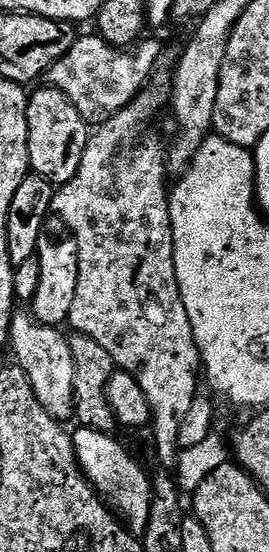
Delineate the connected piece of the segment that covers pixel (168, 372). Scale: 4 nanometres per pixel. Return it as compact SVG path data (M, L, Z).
M162 72L154 75L153 81L144 86L143 91L132 100L128 106L121 108L117 116L113 116L108 122L102 122L99 127L88 137L85 156L81 156L81 168L73 180L69 180L55 191L55 198L51 202L52 211L71 229L70 237L73 239L79 253L79 279L77 280L77 296L73 300L69 326L72 331L89 336L113 356L116 367L124 374L131 374L137 380L137 384L145 392L145 396L151 405L151 417L153 419L153 431L155 438L161 445L167 446L179 437L179 422L193 408L193 400L200 393L199 378L201 382L201 359L199 349L193 336L193 328L189 324L189 316L185 312L185 304L181 300L181 292L175 275L175 245L171 235L171 200L169 197L169 171L167 169L167 156L165 146L162 146L153 135L147 134L151 130L151 121L164 109L168 109L173 93L173 78L170 73Z

